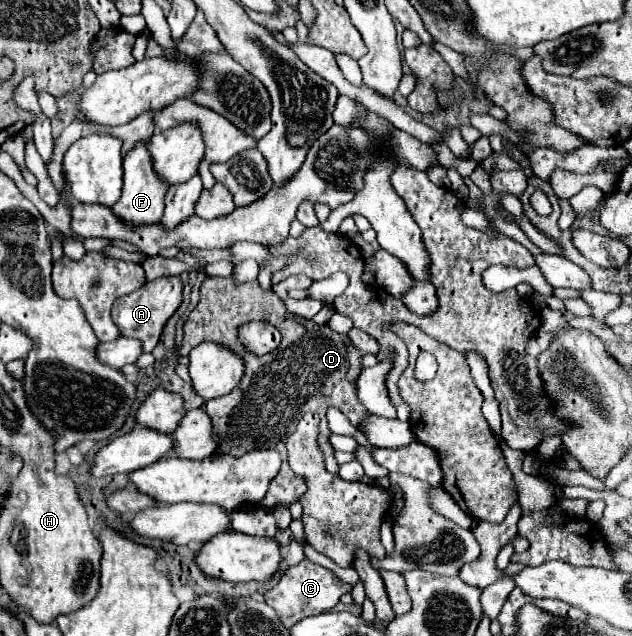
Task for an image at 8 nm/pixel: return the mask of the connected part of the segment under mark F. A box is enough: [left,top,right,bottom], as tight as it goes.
[111,143,167,227]

